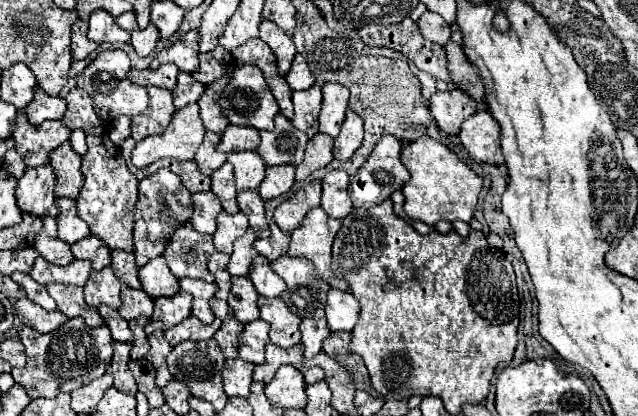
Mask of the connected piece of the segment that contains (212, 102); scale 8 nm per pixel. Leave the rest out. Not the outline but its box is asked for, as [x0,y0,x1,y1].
[198,74,232,134]

